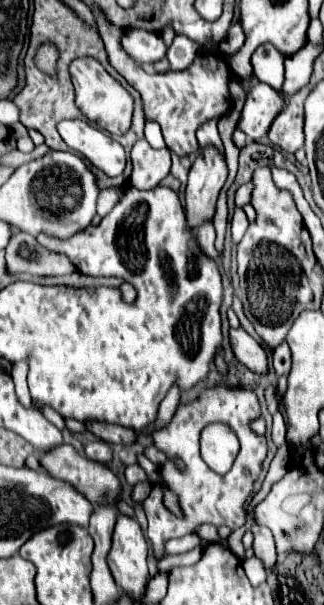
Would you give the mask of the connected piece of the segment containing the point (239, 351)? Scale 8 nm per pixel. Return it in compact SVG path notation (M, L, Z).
M230 328L230 342L240 364L244 364L254 374L260 374L260 376L268 374L266 352L258 346L258 342L244 328L238 328L238 330Z

